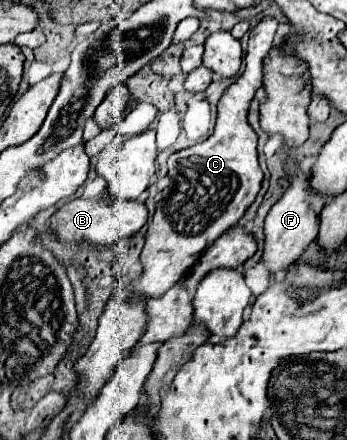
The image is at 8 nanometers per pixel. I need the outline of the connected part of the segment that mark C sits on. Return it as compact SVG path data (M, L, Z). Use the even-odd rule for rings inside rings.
M263 16L249 32L249 46L245 56L245 72L237 78L219 100L219 116L213 136L207 140L179 150L169 156L171 184L161 192L153 220L147 228L145 248L141 252L143 274L131 290L133 302L159 298L173 284L177 284L201 258L201 254L253 204L263 172L257 164L257 134L247 124L247 108L255 90L263 84L263 60L275 44L277 18Z

